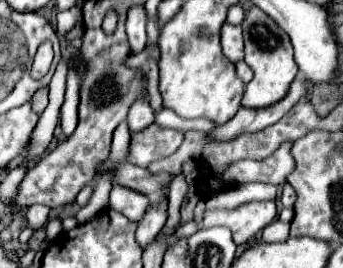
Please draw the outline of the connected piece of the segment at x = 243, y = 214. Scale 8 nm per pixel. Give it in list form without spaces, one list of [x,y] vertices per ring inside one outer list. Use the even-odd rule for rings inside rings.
[[[253,201],[245,203],[233,211],[205,211],[203,215],[203,227],[229,227],[233,233],[233,241],[237,245],[247,243],[251,237],[255,237],[261,229],[265,229],[277,215],[275,201]]]

